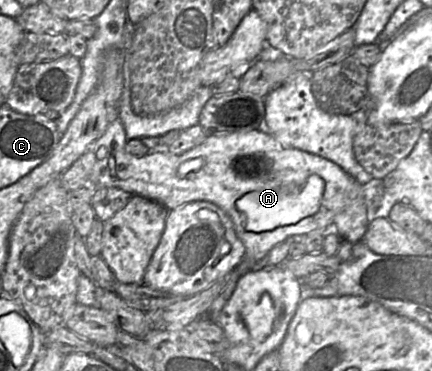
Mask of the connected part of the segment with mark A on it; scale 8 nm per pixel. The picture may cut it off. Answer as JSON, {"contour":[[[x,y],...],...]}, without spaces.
{"contour":[[[119,118],[115,119],[109,124],[105,133],[91,143],[84,153],[86,159],[91,162],[91,190],[96,190],[102,187],[117,187],[133,195],[140,195],[142,197],[148,198],[163,205],[168,210],[173,210],[179,208],[187,203],[194,201],[209,201],[219,208],[221,208],[232,220],[236,235],[242,241],[245,246],[245,256],[240,264],[230,271],[229,282],[218,295],[218,297],[211,304],[206,317],[212,320],[216,320],[219,313],[231,297],[232,293],[236,288],[236,284],[240,277],[245,273],[250,271],[253,264],[260,260],[264,255],[266,255],[273,247],[284,242],[285,240],[292,237],[304,237],[312,232],[326,233],[333,228],[334,217],[343,211],[347,206],[351,205],[353,202],[364,202],[364,191],[363,186],[359,184],[355,179],[348,175],[341,167],[337,164],[322,158],[320,156],[283,146],[279,141],[277,141],[273,136],[265,132],[264,130],[252,130],[247,132],[237,132],[225,135],[211,135],[207,136],[203,143],[200,145],[184,152],[181,155],[173,155],[167,151],[160,151],[157,153],[148,153],[143,157],[133,156],[125,151],[125,144],[127,142],[126,133],[123,124]]]}

